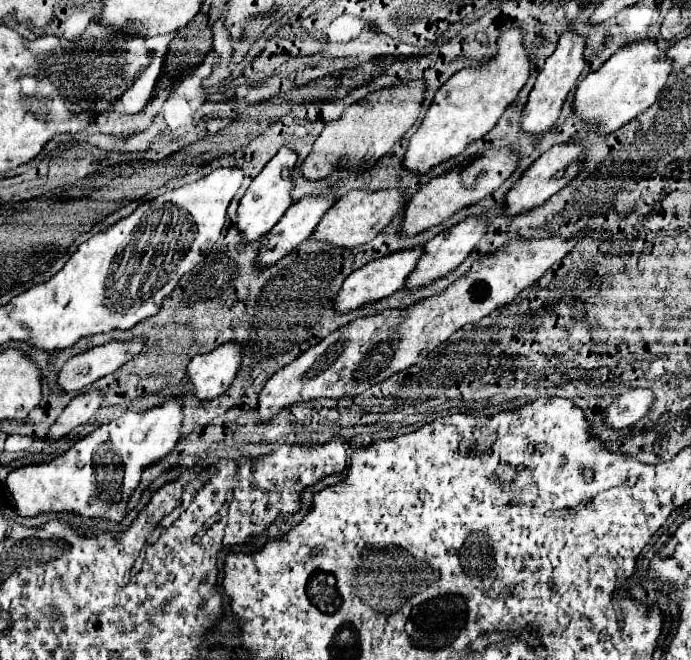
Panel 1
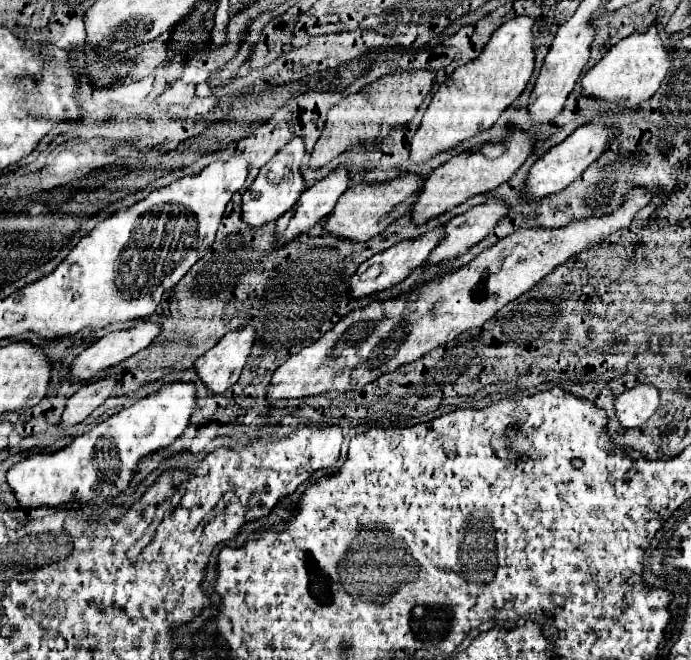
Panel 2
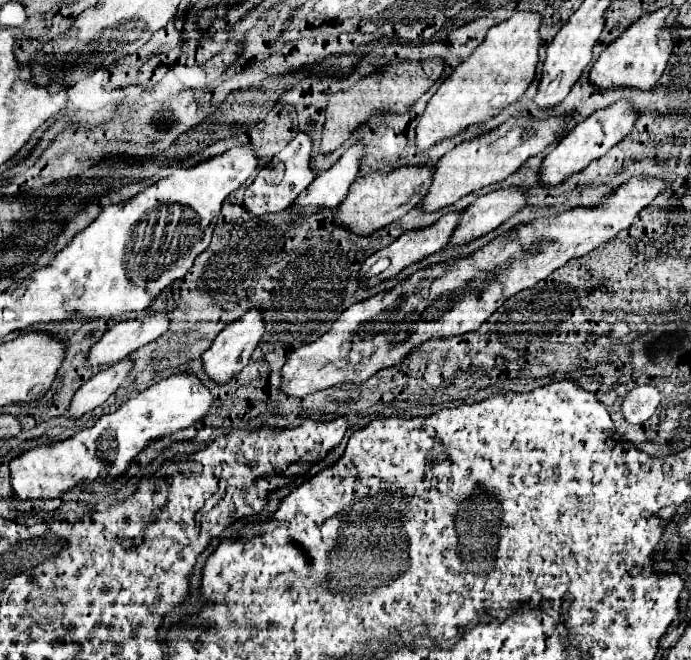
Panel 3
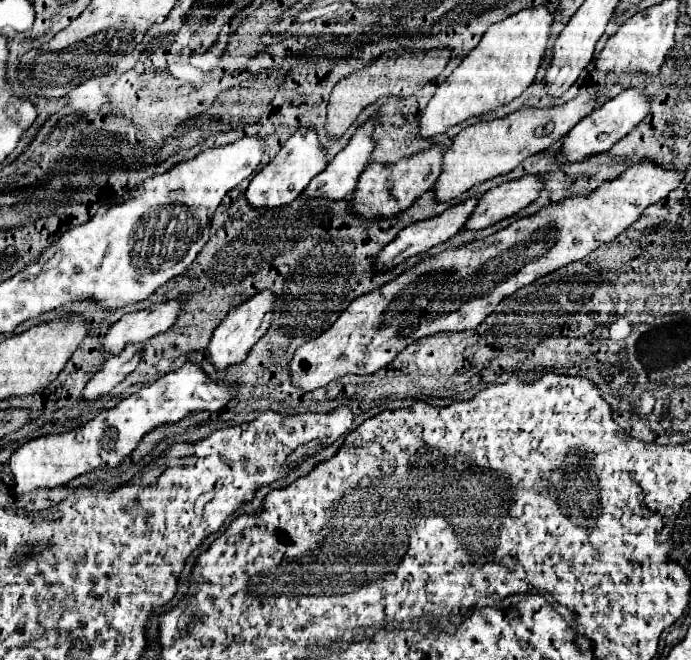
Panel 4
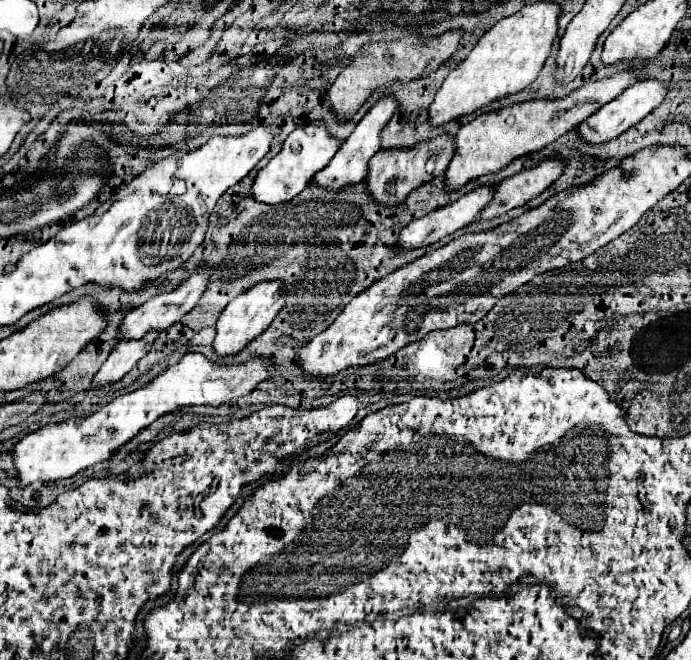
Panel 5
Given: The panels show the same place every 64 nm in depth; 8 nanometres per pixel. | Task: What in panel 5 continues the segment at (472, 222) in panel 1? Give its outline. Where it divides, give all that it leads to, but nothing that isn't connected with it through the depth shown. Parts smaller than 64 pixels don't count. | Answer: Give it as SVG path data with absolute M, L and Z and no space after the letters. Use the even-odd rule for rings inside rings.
M546 158L534 168L522 170L520 174L502 180L494 190L494 200L482 208L476 220L490 220L528 204L532 198L542 194L562 172L564 164L560 160Z

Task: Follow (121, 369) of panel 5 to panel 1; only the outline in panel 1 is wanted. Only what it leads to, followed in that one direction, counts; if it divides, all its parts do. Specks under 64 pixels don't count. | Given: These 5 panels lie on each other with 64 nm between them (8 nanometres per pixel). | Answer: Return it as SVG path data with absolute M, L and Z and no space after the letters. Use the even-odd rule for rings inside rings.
M90 392L90 394L72 398L72 402L64 408L64 412L58 416L58 420L46 432L46 440L48 442L60 440L62 436L70 434L76 426L86 424L90 420L90 416L100 408L102 400L104 400L104 396L100 392Z

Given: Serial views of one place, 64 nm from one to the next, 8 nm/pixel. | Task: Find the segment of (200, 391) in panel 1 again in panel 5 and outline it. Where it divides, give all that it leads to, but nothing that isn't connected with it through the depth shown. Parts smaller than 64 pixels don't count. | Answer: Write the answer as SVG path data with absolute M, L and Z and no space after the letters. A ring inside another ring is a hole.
M280 282L256 284L248 292L234 298L232 304L226 306L226 310L222 312L222 316L216 322L216 336L212 342L214 352L218 356L232 356L232 354L238 354L240 350L244 350L256 336L260 336L270 326L276 312L284 306L284 302L286 302L286 294L284 294Z

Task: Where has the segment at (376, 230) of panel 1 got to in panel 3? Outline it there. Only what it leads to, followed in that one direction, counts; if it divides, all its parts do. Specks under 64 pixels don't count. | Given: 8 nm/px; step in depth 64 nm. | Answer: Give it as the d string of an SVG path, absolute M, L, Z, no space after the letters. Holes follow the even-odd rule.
M406 166L388 174L368 174L356 178L352 188L348 190L348 196L338 206L336 224L340 222L352 234L372 234L388 226L390 222L402 218L416 204L420 204L420 200L430 188L430 182L432 182L432 170L428 166L420 166L420 168Z

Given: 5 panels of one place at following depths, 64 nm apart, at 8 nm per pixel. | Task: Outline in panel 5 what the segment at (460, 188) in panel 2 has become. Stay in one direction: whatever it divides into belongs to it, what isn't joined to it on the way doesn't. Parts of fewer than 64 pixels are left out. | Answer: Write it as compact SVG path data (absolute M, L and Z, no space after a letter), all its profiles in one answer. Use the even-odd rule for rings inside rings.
M626 70L598 82L590 80L562 100L532 100L532 102L516 104L512 108L498 110L498 112L480 114L476 120L462 126L456 134L454 158L450 160L444 174L446 190L448 192L460 190L470 180L476 180L486 174L494 174L506 168L512 160L542 150L544 146L552 144L560 136L568 134L572 128L576 128L580 122L592 116L592 112L602 108L608 100L616 98L626 86L630 86L636 80L638 80L638 74Z

